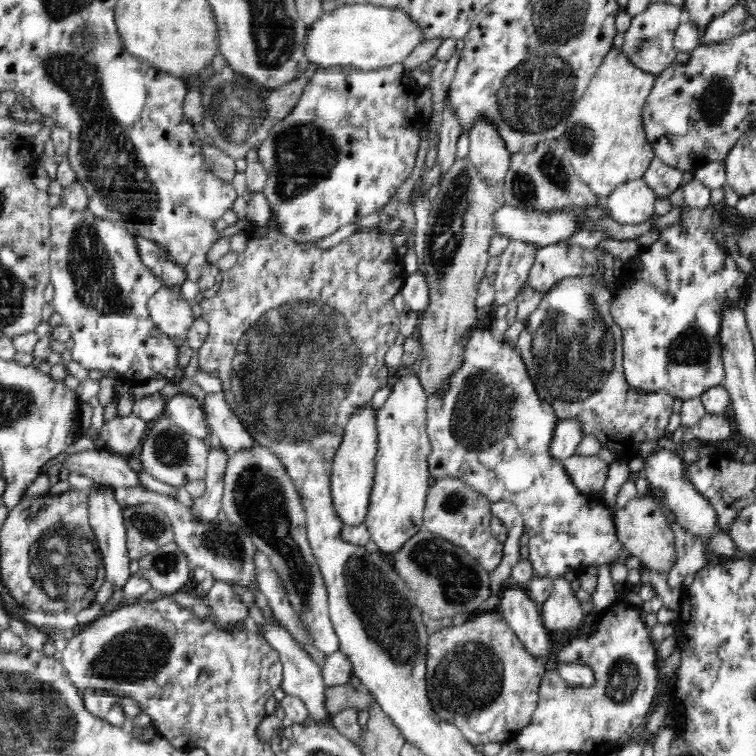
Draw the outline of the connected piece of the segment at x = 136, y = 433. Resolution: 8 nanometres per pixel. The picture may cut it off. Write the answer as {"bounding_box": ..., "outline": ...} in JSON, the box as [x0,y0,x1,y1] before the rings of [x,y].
{"bounding_box":[99,413,149,458],"outline":[[[133,413],[118,416],[103,424],[99,437],[108,444],[107,450],[127,458],[138,452],[149,425]]]}

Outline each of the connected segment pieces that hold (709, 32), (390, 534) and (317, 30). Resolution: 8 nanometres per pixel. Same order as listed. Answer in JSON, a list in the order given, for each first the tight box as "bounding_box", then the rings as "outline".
[{"bounding_box":[702,4,753,45],"outline":[[[744,4],[735,5],[729,12],[717,16],[708,24],[708,28],[702,36],[702,45],[718,44],[736,37],[751,21],[753,21],[753,17],[749,14],[748,7]]]},{"bounding_box":[365,374,431,556],"outline":[[[417,374],[400,376],[394,386],[390,386],[387,401],[375,414],[377,424],[377,454],[374,483],[369,498],[368,513],[365,519],[366,527],[372,542],[378,545],[381,554],[388,556],[396,554],[408,542],[409,538],[423,529],[423,513],[430,487],[428,456],[431,454],[430,438],[427,435],[427,398]]]},{"bounding_box":[304,4,423,70],"outline":[[[338,4],[332,12],[323,12],[305,34],[304,54],[320,69],[328,67],[356,67],[378,70],[402,63],[414,48],[423,42],[421,29],[400,10],[372,4]]]}]

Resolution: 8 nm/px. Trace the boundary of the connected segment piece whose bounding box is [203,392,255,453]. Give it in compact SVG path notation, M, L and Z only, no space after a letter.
M223 392L205 394L204 412L211 432L229 453L254 448L255 442L247 427L230 408Z

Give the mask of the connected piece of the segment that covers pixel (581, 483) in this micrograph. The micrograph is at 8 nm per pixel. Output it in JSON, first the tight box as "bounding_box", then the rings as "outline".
{"bounding_box":[562,456,609,495],"outline":[[[572,456],[562,462],[565,473],[572,480],[573,486],[584,495],[595,495],[604,489],[609,464],[595,456]]]}

